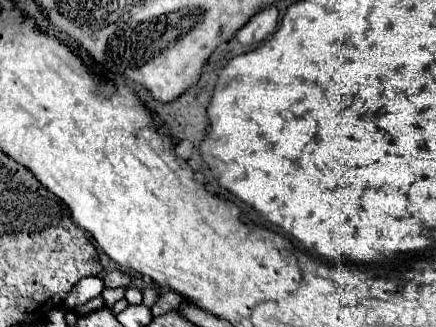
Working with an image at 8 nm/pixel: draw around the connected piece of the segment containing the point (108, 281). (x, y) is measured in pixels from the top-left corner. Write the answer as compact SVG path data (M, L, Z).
M115 269L115 271L109 271L103 281L105 281L105 287L127 287L129 285L129 275Z

